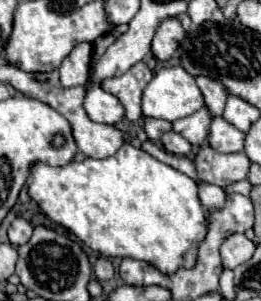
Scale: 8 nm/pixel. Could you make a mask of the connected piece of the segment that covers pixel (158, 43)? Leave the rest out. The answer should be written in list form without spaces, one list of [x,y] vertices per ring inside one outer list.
[[[175,17],[163,19],[159,23],[159,29],[155,31],[153,41],[151,41],[151,53],[159,61],[167,61],[167,59],[173,57],[173,53],[177,51],[183,37],[185,37],[185,31]]]

